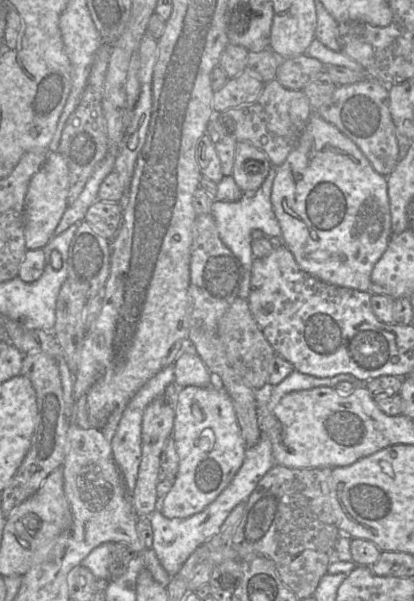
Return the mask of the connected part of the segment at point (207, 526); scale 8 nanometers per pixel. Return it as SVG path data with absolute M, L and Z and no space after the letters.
M262 432L257 444L246 449L244 462L229 485L203 511L188 518L166 518L159 509L154 510L148 517L153 531L152 549L165 571L173 577L176 575L192 553L202 544L218 534L221 526L240 503L245 503L255 490L261 478L276 464L272 443Z

